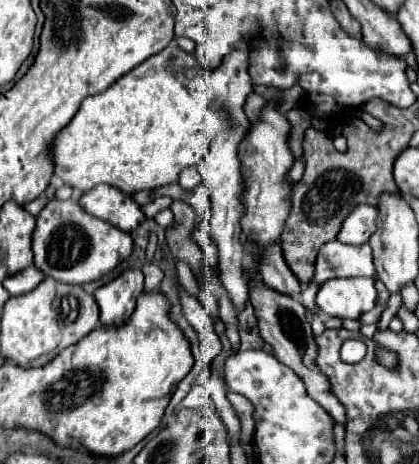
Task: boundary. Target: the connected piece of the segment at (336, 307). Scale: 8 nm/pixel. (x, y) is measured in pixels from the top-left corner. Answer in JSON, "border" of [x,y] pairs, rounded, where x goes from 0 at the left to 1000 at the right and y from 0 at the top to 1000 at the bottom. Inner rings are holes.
{"border":[[[795,599],[766,612],[757,629],[757,659],[780,681],[857,690],[895,659],[890,599]]]}

